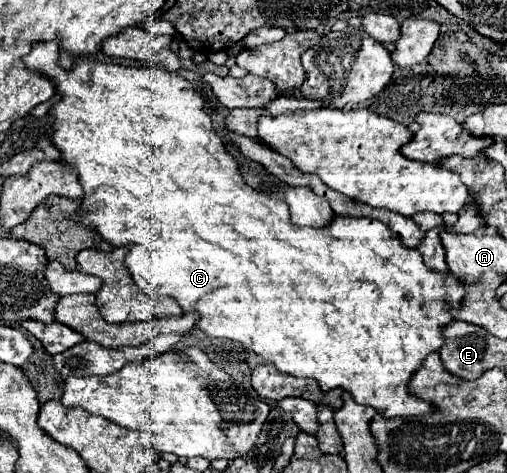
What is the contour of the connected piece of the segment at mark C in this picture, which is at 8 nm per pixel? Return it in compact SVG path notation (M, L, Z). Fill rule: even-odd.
M58 40L52 42L36 42L32 46L32 52L24 56L24 64L30 70L38 70L44 76L50 76L56 84L56 90L62 94L62 100L52 106L50 114L56 118L54 122L54 134L52 142L62 150L62 160L66 164L72 164L78 170L80 184L84 188L82 198L82 216L78 218L82 224L92 226L96 232L102 234L106 242L112 246L128 246L134 244L127 254L124 262L134 282L148 294L164 294L172 296L184 312L196 310L200 314L200 320L196 326L206 332L208 336L218 338L230 338L240 342L244 348L260 354L264 360L272 362L280 372L298 376L298 378L314 378L320 384L322 392L330 392L334 388L344 388L352 394L352 398L358 404L372 406L378 410L386 420L390 418L406 418L406 416L426 416L434 410L430 402L424 402L410 394L408 382L410 378L422 368L422 362L428 354L438 352L444 344L442 330L454 322L450 308L458 308L462 304L462 298L466 296L464 284L450 272L438 272L424 264L422 254L416 248L402 246L394 234L390 234L390 228L384 226L380 220L372 218L356 218L356 216L344 216L334 214L332 222L322 228L300 228L290 222L290 210L282 200L268 198L262 192L256 192L250 188L240 172L236 160L228 154L224 142L212 128L210 116L204 112L204 100L194 90L194 86L180 78L176 72L162 72L154 68L126 68L116 64L102 64L88 58L76 58L72 70L64 70L58 66Z

